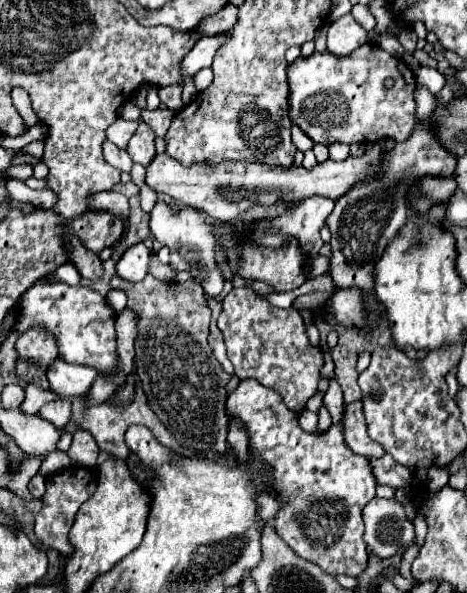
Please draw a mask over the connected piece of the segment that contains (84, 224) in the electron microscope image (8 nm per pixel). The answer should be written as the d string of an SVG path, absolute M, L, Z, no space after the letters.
M85 213L85 217L77 217L77 221L67 223L83 241L87 249L93 253L101 253L105 247L111 247L123 235L123 221L111 213Z

